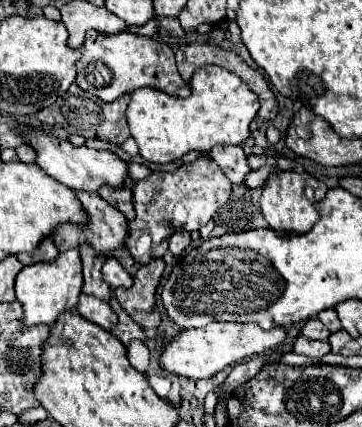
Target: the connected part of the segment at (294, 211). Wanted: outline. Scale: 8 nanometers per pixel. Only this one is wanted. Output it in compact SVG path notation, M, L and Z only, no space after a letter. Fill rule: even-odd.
M280 171L280 173L274 173L268 177L268 181L264 183L264 191L262 191L262 197L260 197L260 205L262 205L262 215L264 219L268 221L268 225L274 229L274 231L284 231L284 233L306 233L310 231L310 227L314 225L314 221L318 219L318 211L314 209L314 203L324 199L328 187L310 177L310 175L300 175L300 173L294 173L294 171ZM306 187L312 187L314 189L314 201L310 201L304 193Z

